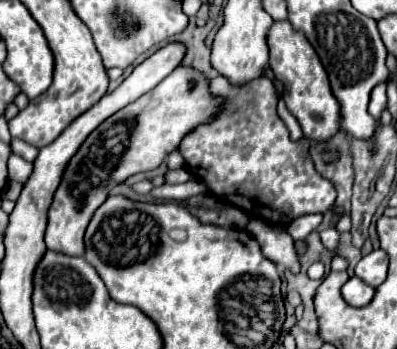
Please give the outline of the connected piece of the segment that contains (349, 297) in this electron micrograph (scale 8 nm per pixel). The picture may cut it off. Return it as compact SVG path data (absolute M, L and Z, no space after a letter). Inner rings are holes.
M352 276L346 284L344 284L344 288L342 288L342 296L344 296L344 300L350 304L350 306L368 306L370 302L372 302L372 298L374 298L374 288L372 286L368 286L366 282L362 282L358 276Z

